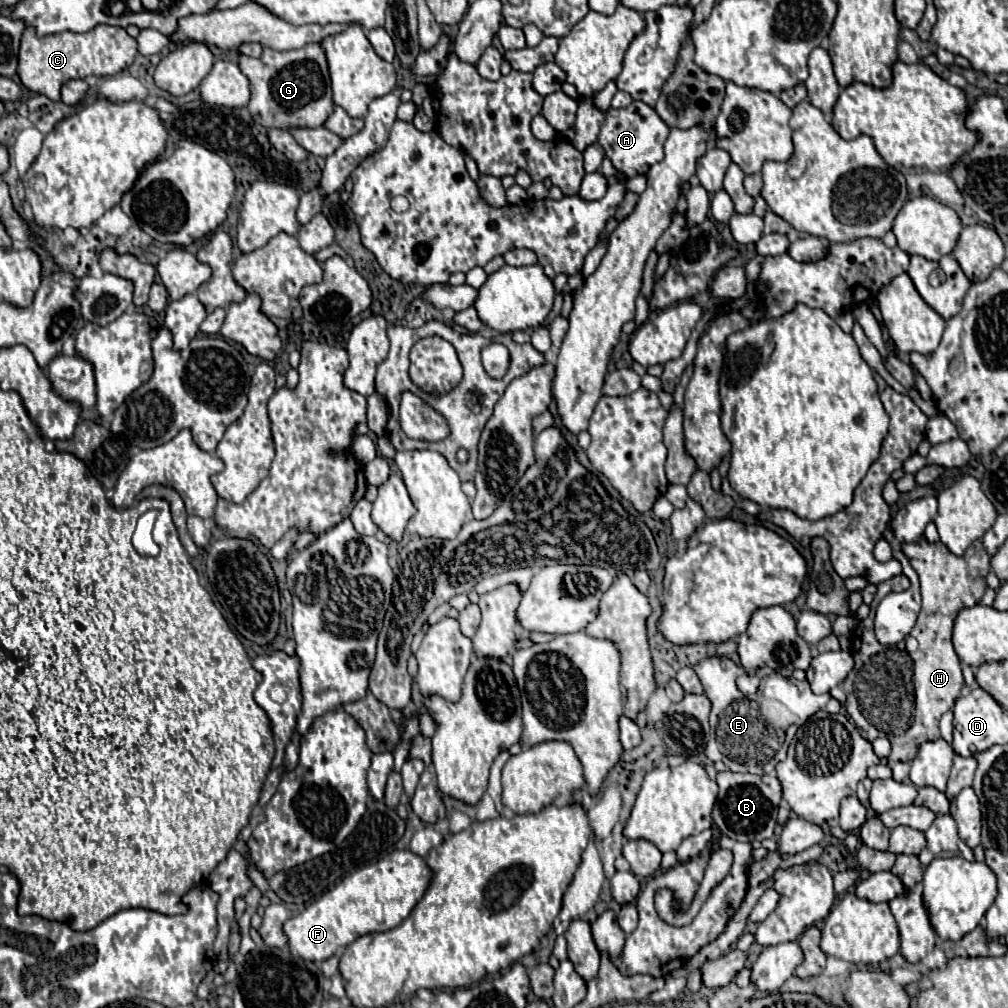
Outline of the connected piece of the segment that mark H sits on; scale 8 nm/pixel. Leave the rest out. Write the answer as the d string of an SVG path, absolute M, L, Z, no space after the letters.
M922 539L920 543L904 545L902 549L904 549L904 555L908 557L910 565L918 573L922 606L920 617L918 617L918 621L910 633L920 643L916 657L914 657L914 699L916 699L914 701L916 703L914 723L912 723L910 731L906 733L908 745L902 741L904 735L890 739L892 753L888 755L888 759L894 759L894 761L912 759L914 757L912 751L916 751L918 745L922 745L926 741L934 741L940 737L938 721L940 721L944 711L952 709L956 697L960 695L960 691L964 687L960 659L954 653L952 639L950 639L952 637L952 625L954 625L954 619L956 619L960 609L974 607L980 603L980 599L986 591L986 573L990 571L990 557L986 555L980 541L974 541L966 549L962 559L956 557L954 553L950 553L942 543L932 545L926 539Z

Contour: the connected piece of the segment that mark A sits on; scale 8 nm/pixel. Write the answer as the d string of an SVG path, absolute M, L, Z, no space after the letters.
M632 101L630 107L624 109L608 109L606 111L606 123L600 129L598 143L604 147L606 157L612 161L612 165L624 173L626 177L640 175L640 171L648 171L650 163L658 163L664 157L664 141L668 137L670 129L664 125L664 121L656 115L656 111L646 105Z

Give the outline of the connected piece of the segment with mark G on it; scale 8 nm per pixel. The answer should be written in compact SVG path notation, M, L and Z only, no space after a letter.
M318 43L294 49L294 51L274 51L274 49L264 49L262 57L246 57L240 55L238 67L240 71L250 79L250 103L248 111L256 123L262 123L264 127L280 127L280 129L298 129L298 127L322 127L324 121L328 119L330 111L334 109L332 103L332 87L330 87L330 77L328 77L328 65L326 65L326 55Z

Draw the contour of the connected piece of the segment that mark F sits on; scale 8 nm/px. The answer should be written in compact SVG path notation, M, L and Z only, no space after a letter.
M396 849L396 851L388 853L378 863L362 867L362 869L346 875L332 891L324 893L318 901L314 901L310 907L306 907L298 917L288 919L284 923L284 931L286 931L288 943L290 943L290 951L302 959L320 963L320 961L332 957L338 947L346 947L366 933L382 933L382 931L394 929L410 915L414 905L422 899L424 891L430 885L430 879L432 879L432 871L426 865L424 857L420 857L408 849Z

